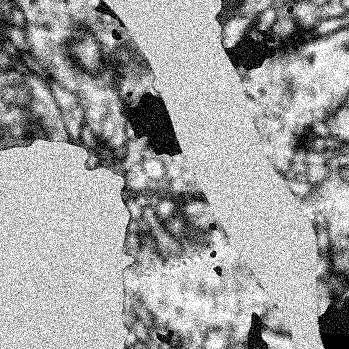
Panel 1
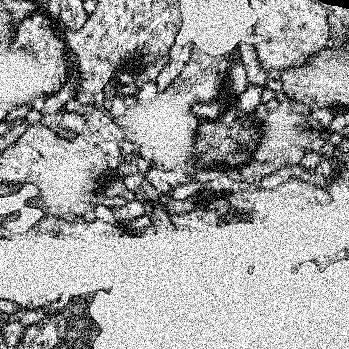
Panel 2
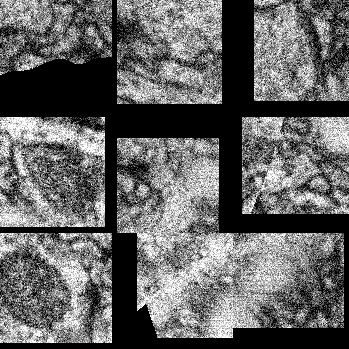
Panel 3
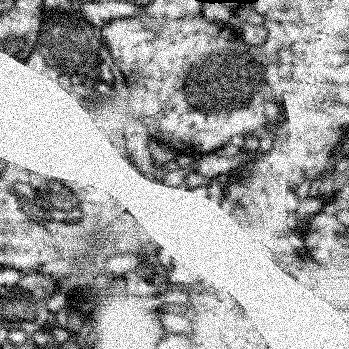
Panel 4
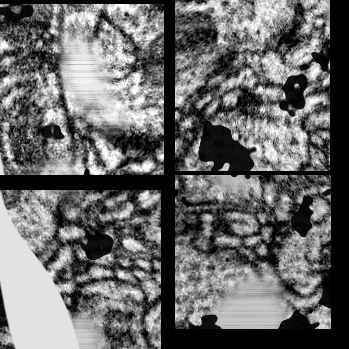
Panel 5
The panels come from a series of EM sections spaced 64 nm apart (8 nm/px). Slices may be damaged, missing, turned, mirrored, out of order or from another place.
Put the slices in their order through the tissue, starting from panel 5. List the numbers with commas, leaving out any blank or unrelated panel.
5, 1, 4, 2, 3

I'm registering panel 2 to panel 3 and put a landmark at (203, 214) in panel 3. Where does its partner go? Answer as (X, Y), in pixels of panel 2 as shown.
(213, 209)

